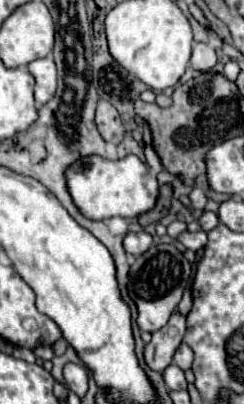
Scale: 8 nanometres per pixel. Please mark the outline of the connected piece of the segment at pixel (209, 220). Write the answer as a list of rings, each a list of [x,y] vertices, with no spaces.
[[[204,210],[204,212],[202,212],[202,216],[198,218],[198,222],[200,222],[200,226],[202,226],[202,230],[204,230],[204,232],[210,232],[212,228],[216,228],[216,224],[218,224],[218,216],[216,216],[214,212]]]

